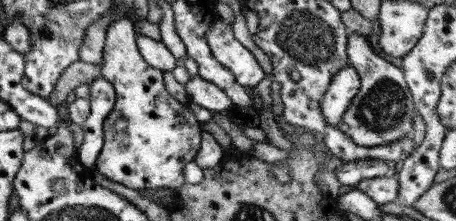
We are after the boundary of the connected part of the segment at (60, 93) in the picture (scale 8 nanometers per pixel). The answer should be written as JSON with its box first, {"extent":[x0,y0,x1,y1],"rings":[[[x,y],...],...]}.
{"extent":[46,60,100,106],"rings":[[[76,60],[64,69],[62,75],[58,77],[54,91],[50,94],[50,98],[46,99],[46,102],[50,106],[58,106],[64,102],[65,97],[74,91],[77,86],[82,84],[90,84],[95,79],[100,77],[100,66],[96,64],[84,64]]]}

